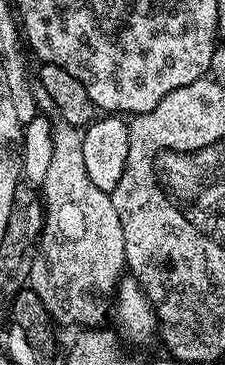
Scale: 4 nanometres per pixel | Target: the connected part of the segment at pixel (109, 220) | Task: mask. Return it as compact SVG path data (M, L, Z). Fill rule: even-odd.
M62 121L53 126L51 162L47 164L47 176L43 176L39 185L39 194L44 203L45 223L31 264L28 289L35 291L39 300L43 300L43 308L47 308L54 323L81 326L77 328L100 327L105 313L108 310L110 313L111 299L127 270L123 224L119 224L119 212L115 212L111 195L95 188L87 176L87 168L83 165L83 133L78 127Z

